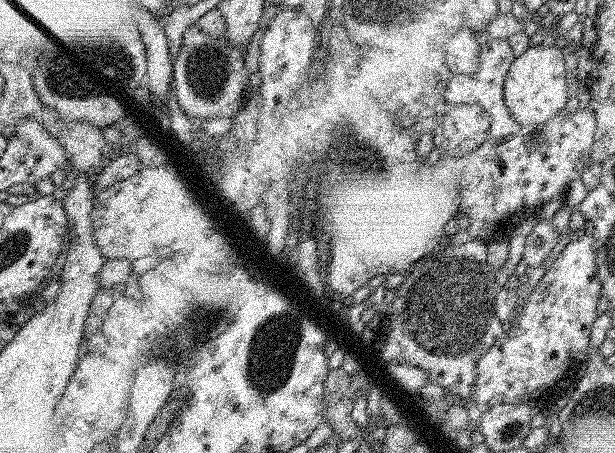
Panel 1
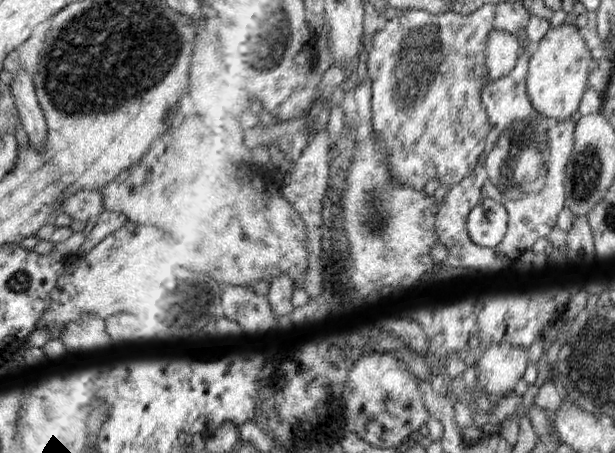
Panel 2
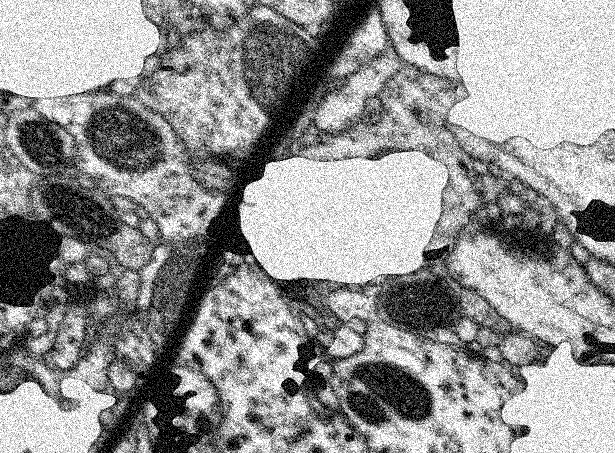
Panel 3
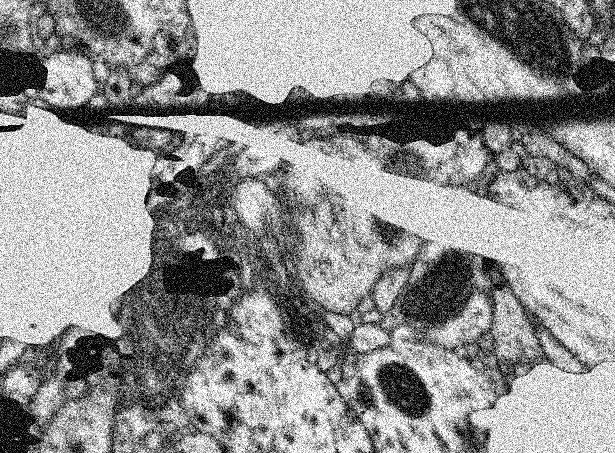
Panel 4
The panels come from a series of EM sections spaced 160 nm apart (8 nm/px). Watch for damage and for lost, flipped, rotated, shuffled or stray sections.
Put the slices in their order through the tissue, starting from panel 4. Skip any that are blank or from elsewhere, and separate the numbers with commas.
4, 3, 2, 1

